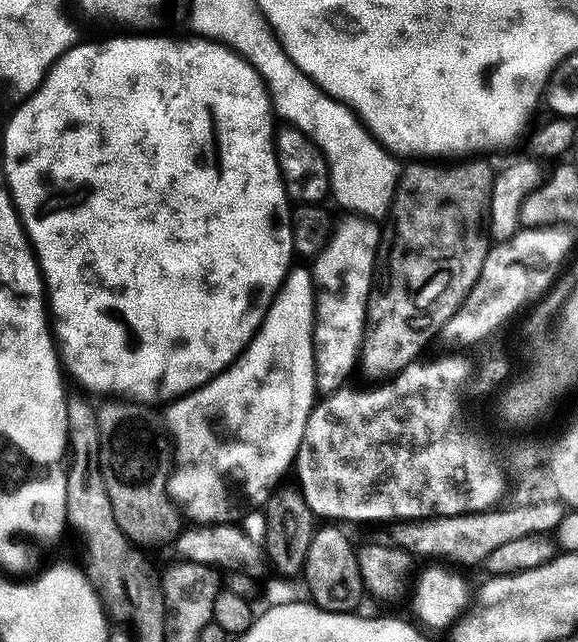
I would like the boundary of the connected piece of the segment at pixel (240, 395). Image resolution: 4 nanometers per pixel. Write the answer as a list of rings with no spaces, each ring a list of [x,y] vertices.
[[[293,267],[289,271],[288,276],[280,286],[280,291],[272,300],[272,305],[268,307],[268,313],[264,315],[264,320],[260,324],[260,328],[256,331],[252,341],[244,347],[240,357],[224,371],[218,373],[213,380],[207,384],[196,388],[186,396],[181,396],[179,400],[171,401],[167,405],[166,411],[166,427],[172,437],[174,445],[174,467],[170,477],[170,491],[173,500],[182,509],[183,515],[188,516],[200,526],[211,526],[213,524],[226,524],[229,526],[237,523],[239,516],[244,516],[247,512],[252,512],[255,508],[263,509],[265,505],[273,499],[274,491],[272,487],[283,478],[289,475],[290,469],[295,465],[296,455],[298,454],[298,446],[302,442],[302,434],[306,430],[306,422],[312,413],[313,404],[317,403],[316,396],[316,368],[318,361],[314,358],[314,346],[312,345],[312,329],[316,326],[316,287],[315,279],[307,267]]]

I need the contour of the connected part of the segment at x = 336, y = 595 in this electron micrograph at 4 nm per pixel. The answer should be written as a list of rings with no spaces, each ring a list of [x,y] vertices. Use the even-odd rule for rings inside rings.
[[[320,526],[312,534],[310,550],[304,563],[302,580],[308,583],[311,603],[327,612],[352,612],[359,602],[360,595],[365,595],[366,589],[360,571],[354,544],[348,541],[348,536],[340,526]]]

